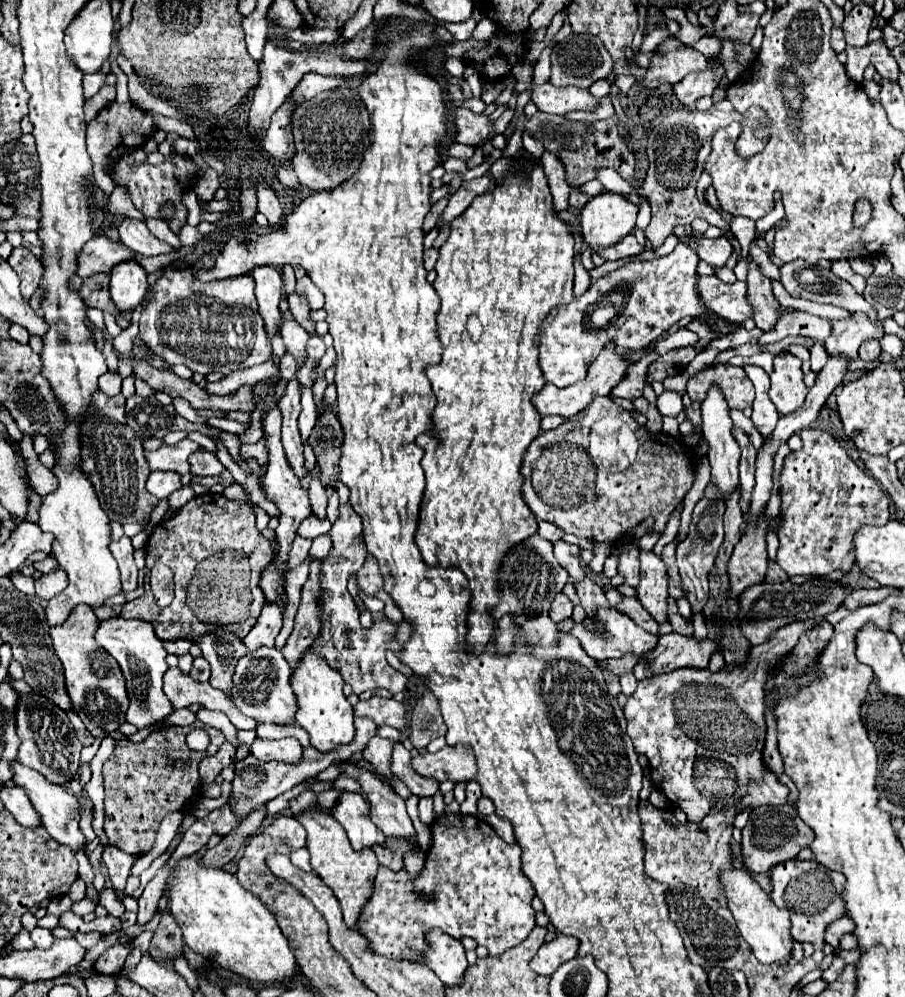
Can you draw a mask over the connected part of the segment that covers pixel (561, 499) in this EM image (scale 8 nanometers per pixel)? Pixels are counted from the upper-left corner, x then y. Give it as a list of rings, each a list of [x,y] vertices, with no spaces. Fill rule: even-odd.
[[[596,397],[587,409],[583,409],[583,425],[593,425],[597,417],[621,417],[621,421],[625,421],[625,425],[629,425],[629,429],[637,433],[637,445],[641,445],[643,453],[641,457],[637,457],[637,461],[643,461],[643,465],[635,469],[633,465],[629,465],[625,473],[595,471],[595,477],[587,477],[587,473],[583,471],[583,475],[579,473],[555,477],[553,469],[595,469],[595,467],[579,445],[553,445],[545,449],[545,453],[535,461],[535,465],[523,461],[521,473],[525,473],[525,493],[523,493],[525,503],[533,509],[537,519],[551,521],[565,533],[573,533],[577,537],[593,537],[595,541],[613,541],[621,533],[637,527],[641,521],[649,517],[655,519],[655,525],[651,529],[663,531],[671,511],[683,501],[685,493],[693,485],[693,465],[687,459],[683,443],[664,433],[659,435],[659,443],[653,443],[652,433],[639,423],[635,423],[630,412],[619,407],[609,397]],[[645,451],[649,453],[645,455]]]

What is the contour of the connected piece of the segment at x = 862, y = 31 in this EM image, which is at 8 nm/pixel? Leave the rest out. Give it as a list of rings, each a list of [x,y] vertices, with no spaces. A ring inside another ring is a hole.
[[[859,3],[853,7],[853,11],[845,17],[845,23],[843,23],[843,33],[849,45],[859,45],[859,47],[867,45],[867,33],[873,17],[875,17],[873,7],[865,3]]]

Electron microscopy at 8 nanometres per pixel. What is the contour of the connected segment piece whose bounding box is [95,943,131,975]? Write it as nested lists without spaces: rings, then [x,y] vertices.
[[[125,943],[125,945],[119,945],[119,951],[115,949],[107,949],[107,953],[103,953],[97,963],[95,963],[95,969],[99,973],[105,973],[105,975],[111,975],[111,973],[121,973],[121,967],[125,963],[125,957],[129,955],[131,949],[131,943]]]

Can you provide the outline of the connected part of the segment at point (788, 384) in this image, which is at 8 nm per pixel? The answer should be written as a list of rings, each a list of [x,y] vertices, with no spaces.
[[[789,351],[775,355],[769,397],[775,403],[779,415],[793,413],[797,407],[801,407],[807,391],[809,389],[803,383],[801,359],[791,355]]]

